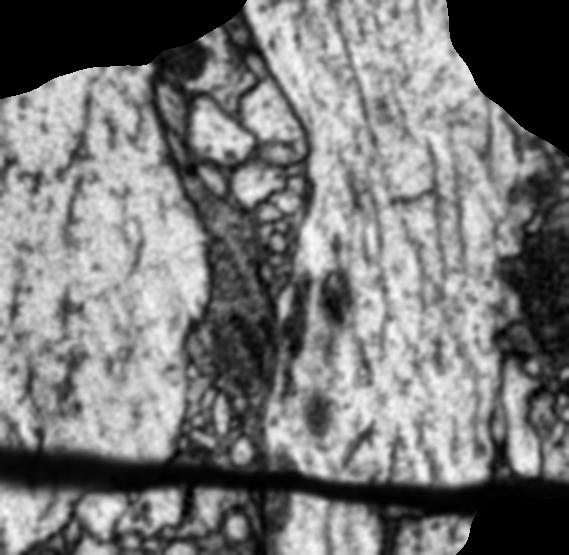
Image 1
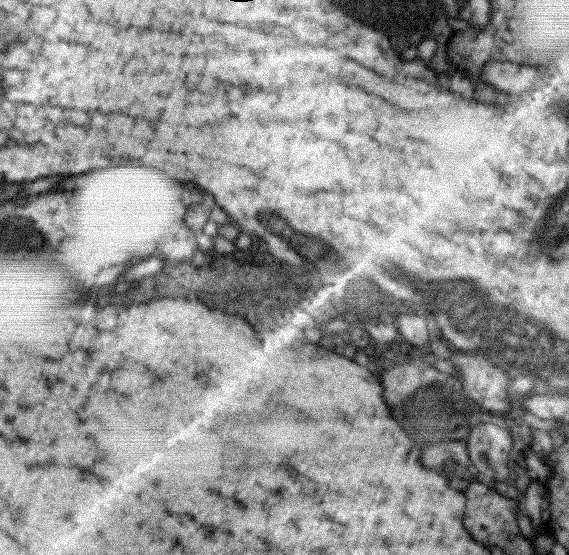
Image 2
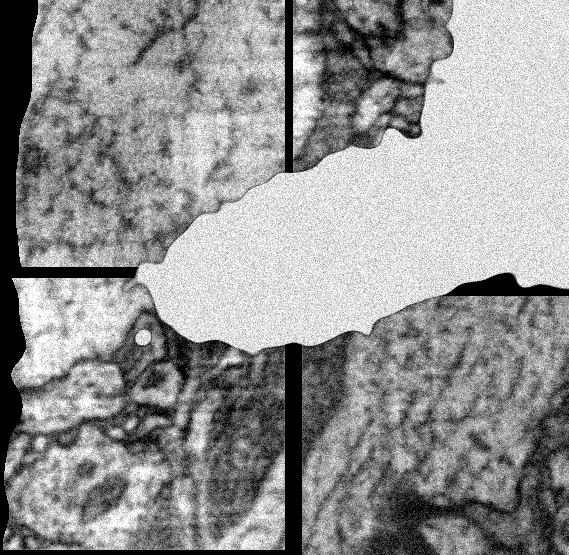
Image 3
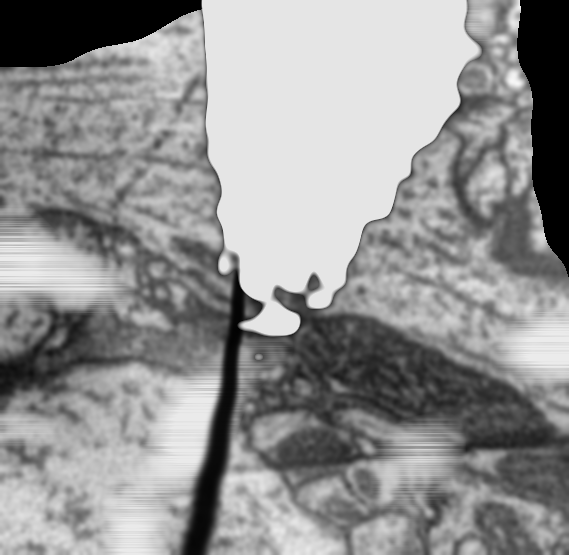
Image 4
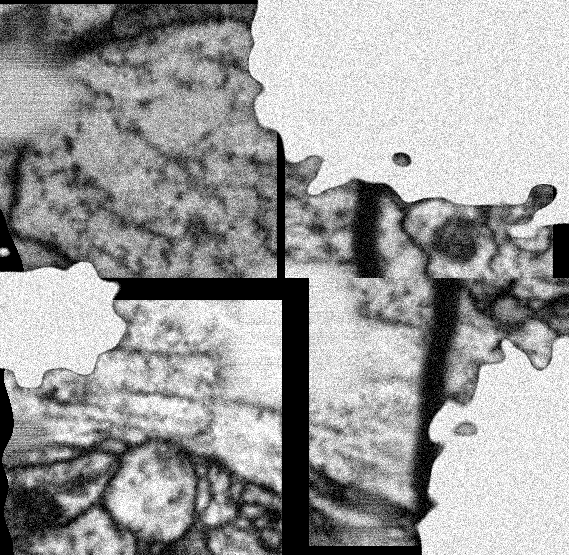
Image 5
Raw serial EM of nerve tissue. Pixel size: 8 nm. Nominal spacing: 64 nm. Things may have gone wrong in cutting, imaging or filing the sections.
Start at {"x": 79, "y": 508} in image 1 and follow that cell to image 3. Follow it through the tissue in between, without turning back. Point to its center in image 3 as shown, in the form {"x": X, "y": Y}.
{"x": 67, "y": 402}

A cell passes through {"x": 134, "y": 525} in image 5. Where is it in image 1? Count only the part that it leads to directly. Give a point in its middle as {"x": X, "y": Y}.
{"x": 281, "y": 139}

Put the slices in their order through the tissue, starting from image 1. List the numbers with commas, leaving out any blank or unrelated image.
1, 2, 3, 4, 5

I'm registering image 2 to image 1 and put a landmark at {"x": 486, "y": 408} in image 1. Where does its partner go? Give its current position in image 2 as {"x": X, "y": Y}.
{"x": 446, "y": 98}

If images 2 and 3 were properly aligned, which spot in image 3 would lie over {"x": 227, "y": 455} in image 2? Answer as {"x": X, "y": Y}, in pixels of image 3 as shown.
{"x": 165, "y": 121}

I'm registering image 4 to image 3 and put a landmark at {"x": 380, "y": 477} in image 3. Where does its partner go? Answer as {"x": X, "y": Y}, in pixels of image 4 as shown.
{"x": 428, "y": 272}

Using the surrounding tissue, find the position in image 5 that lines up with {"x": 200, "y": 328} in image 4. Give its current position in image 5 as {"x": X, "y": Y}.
{"x": 327, "y": 525}

